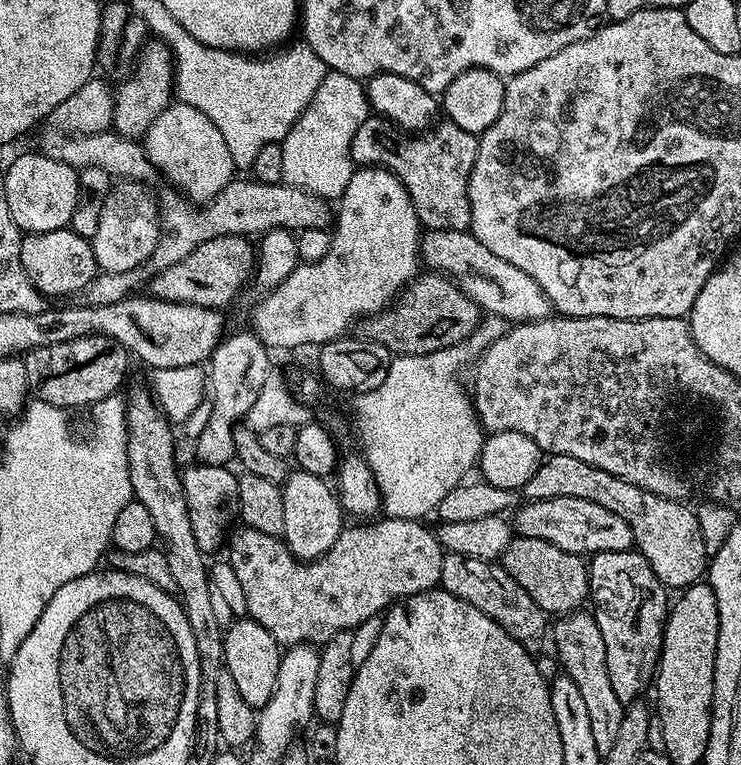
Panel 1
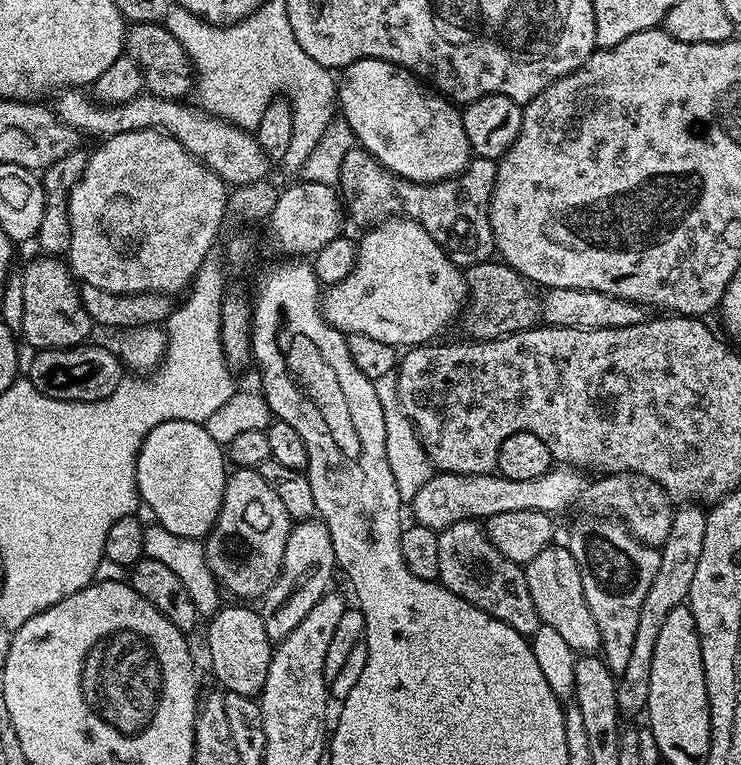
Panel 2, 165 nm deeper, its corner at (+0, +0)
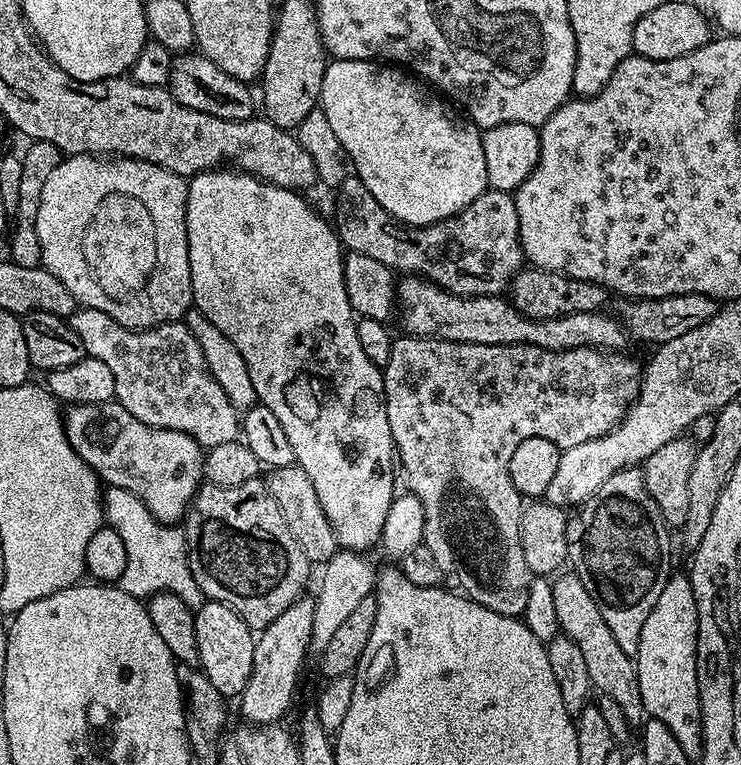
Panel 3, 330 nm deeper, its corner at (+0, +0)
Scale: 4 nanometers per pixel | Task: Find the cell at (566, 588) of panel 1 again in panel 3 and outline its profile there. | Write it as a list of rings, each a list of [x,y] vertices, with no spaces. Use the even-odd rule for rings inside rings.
[[[564,570],[552,580],[552,594],[554,596],[554,611],[558,614],[560,632],[578,642],[578,650],[582,650],[586,661],[586,674],[590,674],[593,689],[600,696],[614,698],[618,706],[622,706],[622,714],[626,714],[629,725],[643,725],[646,719],[642,694],[638,690],[636,665],[633,657],[618,646],[614,634],[610,634],[610,626],[606,626],[606,618],[602,618],[602,610],[594,606],[594,598],[582,586],[582,578],[578,578],[571,570]]]

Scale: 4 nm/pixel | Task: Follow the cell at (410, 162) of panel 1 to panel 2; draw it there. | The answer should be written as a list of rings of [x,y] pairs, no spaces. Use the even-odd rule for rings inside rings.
[[[355,146],[342,161],[338,191],[347,219],[371,226],[382,218],[402,216],[421,224],[444,248],[444,252],[461,270],[473,268],[484,260],[493,259],[496,252],[494,234],[490,230],[490,198],[496,181],[497,161],[481,156],[468,162],[467,168],[449,180],[433,184],[415,184],[395,176],[383,168],[365,148]]]

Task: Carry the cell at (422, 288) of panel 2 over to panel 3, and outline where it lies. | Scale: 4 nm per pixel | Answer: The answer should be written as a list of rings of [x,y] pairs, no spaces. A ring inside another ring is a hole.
[[[405,275],[396,285],[396,299],[398,301],[398,320],[404,323],[403,331],[409,336],[427,336],[434,340],[453,340],[454,342],[466,342],[467,344],[529,344],[530,346],[542,346],[546,350],[561,352],[571,348],[603,348],[605,350],[620,350],[625,346],[626,333],[619,321],[604,316],[603,311],[590,314],[570,314],[562,318],[550,318],[549,320],[535,320],[526,318],[503,295],[498,296],[459,296],[453,292],[447,292],[437,284],[432,284],[423,276]]]

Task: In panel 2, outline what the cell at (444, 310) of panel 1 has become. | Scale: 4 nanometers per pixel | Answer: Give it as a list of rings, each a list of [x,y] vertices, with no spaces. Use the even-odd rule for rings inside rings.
[[[493,258],[476,264],[467,269],[466,281],[468,283],[468,302],[462,313],[462,325],[468,331],[468,340],[497,340],[510,334],[525,332],[527,328],[535,328],[542,320],[542,296],[534,287],[531,280],[527,280],[518,270],[508,264]]]

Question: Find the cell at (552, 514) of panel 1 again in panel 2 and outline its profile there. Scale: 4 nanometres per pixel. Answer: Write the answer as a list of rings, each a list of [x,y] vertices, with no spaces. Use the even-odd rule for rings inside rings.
[[[604,474],[596,481],[589,483],[586,488],[586,501],[592,508],[597,508],[597,513],[607,514],[609,517],[615,518],[628,525],[628,530],[632,537],[641,540],[646,546],[660,549],[666,542],[666,537],[670,535],[670,522],[672,521],[672,513],[674,511],[674,501],[668,497],[666,490],[662,490],[662,486],[658,486],[658,482],[654,482],[645,476],[637,476],[635,474]]]

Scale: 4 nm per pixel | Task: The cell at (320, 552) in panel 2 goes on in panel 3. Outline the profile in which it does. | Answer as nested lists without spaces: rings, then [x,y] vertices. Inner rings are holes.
[[[302,594],[270,626],[259,629],[258,639],[254,646],[254,666],[250,670],[250,682],[246,682],[246,690],[238,698],[240,712],[247,723],[252,726],[263,726],[283,721],[288,707],[292,704],[292,694],[296,690],[296,682],[304,659],[310,656],[312,631],[314,630],[315,599],[311,595]]]

